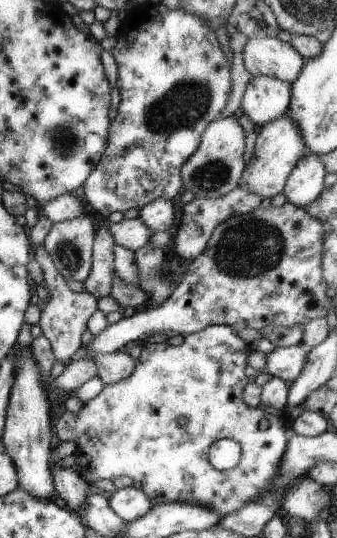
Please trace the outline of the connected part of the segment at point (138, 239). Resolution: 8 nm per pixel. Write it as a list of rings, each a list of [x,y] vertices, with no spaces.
[[[139,217],[135,219],[123,218],[118,223],[111,223],[109,231],[116,245],[134,252],[147,245],[150,237],[153,236],[153,232]]]

